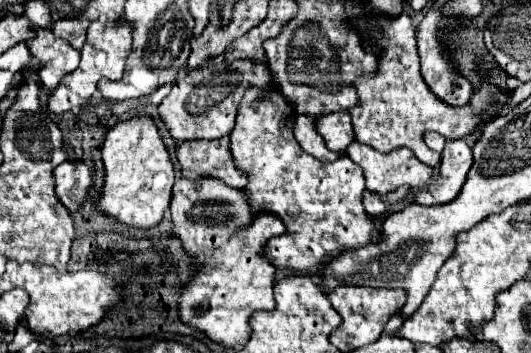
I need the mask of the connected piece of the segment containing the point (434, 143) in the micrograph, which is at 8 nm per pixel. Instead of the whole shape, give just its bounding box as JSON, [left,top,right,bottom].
[424,131,446,153]

